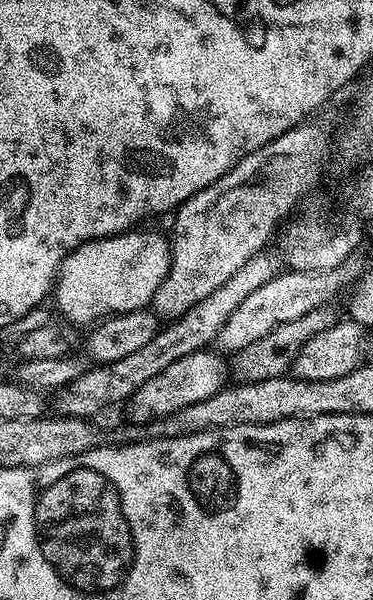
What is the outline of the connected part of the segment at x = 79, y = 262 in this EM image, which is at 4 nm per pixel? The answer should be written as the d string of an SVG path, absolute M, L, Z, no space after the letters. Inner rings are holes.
M135 227L116 237L97 237L95 241L83 241L63 259L52 290L52 301L58 304L59 311L63 313L61 316L67 322L94 323L116 313L145 309L151 304L153 293L169 273L170 242L165 236L162 238L160 234L142 228L146 227Z

